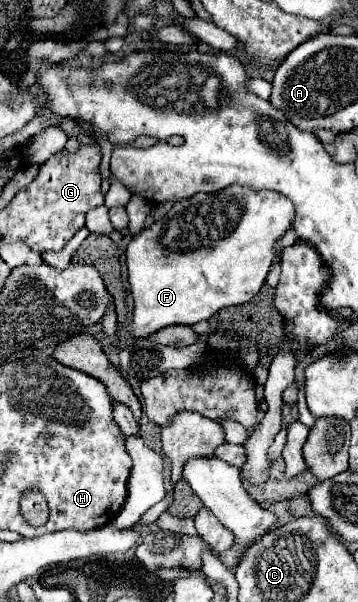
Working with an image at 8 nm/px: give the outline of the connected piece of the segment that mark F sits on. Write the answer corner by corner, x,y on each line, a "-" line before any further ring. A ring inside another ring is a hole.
226,187
218,193
196,193
190,199
182,199
178,203
174,203
174,207
166,213
166,217
162,221
156,221
152,227
144,229
140,235
136,235
128,249
126,249
126,265
128,265
128,283
132,289
132,299
134,299
134,315
132,315
132,323
128,327
128,337
148,337
168,325
196,325
200,321
206,321
210,317
214,317
222,307
230,307
230,305
240,305
250,301
262,287
270,265
276,261
274,255
274,243
276,239
280,239
292,223
294,217
294,205
284,199
284,195
276,193
276,191
252,191
248,187

